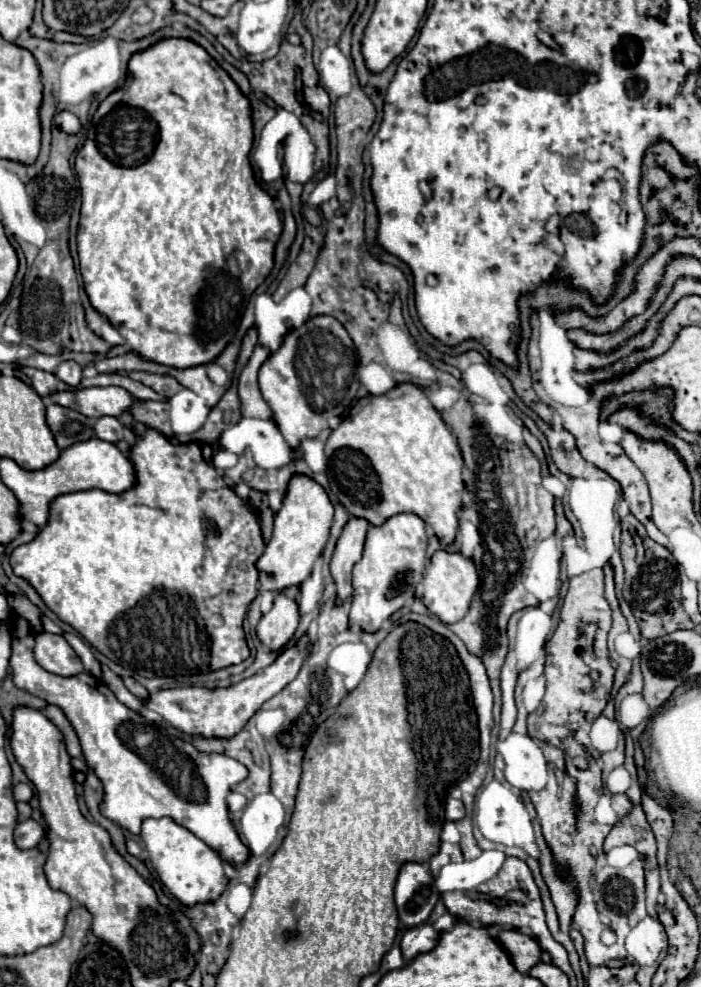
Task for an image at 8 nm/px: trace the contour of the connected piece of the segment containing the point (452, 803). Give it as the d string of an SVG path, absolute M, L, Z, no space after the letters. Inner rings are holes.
M450 798L446 802L446 820L456 822L456 820L462 820L462 816L464 816L464 804L462 804L462 800Z

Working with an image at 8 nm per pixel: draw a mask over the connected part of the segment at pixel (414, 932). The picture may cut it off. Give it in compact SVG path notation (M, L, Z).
M420 924L416 928L410 928L402 938L402 954L404 960L410 962L418 954L430 952L438 944L440 932L432 924Z

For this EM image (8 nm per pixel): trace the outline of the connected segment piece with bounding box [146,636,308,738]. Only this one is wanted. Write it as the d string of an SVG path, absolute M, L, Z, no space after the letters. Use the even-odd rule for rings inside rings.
M302 636L298 644L284 648L276 662L252 678L246 678L238 684L232 684L228 688L174 688L174 690L160 690L156 694L150 694L146 708L158 712L170 726L176 730L190 734L190 736L202 736L202 738L234 738L244 724L250 720L250 716L260 710L260 706L270 700L274 694L278 694L288 682L292 682L300 670L300 666L306 660L306 646L308 636Z

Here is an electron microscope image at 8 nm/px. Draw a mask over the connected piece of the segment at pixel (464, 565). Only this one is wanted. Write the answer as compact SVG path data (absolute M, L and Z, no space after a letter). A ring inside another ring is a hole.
M438 550L432 556L432 562L426 568L426 576L424 576L422 602L428 608L428 612L434 614L440 622L454 624L462 620L470 608L470 602L476 590L478 590L478 574L476 574L476 566L472 560L464 558L462 554L450 554L444 550Z

